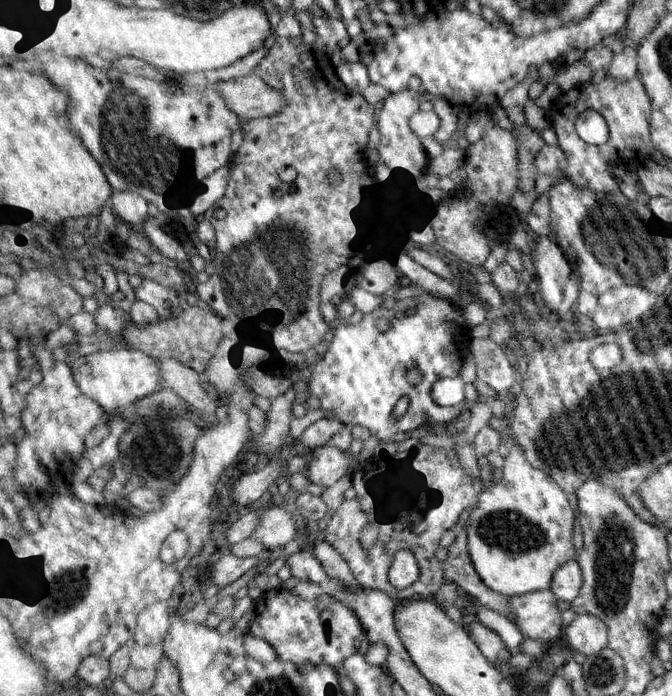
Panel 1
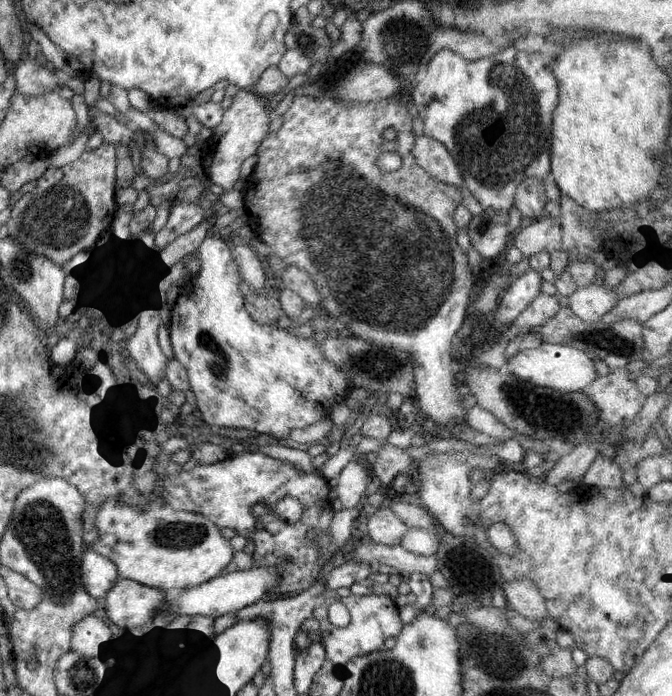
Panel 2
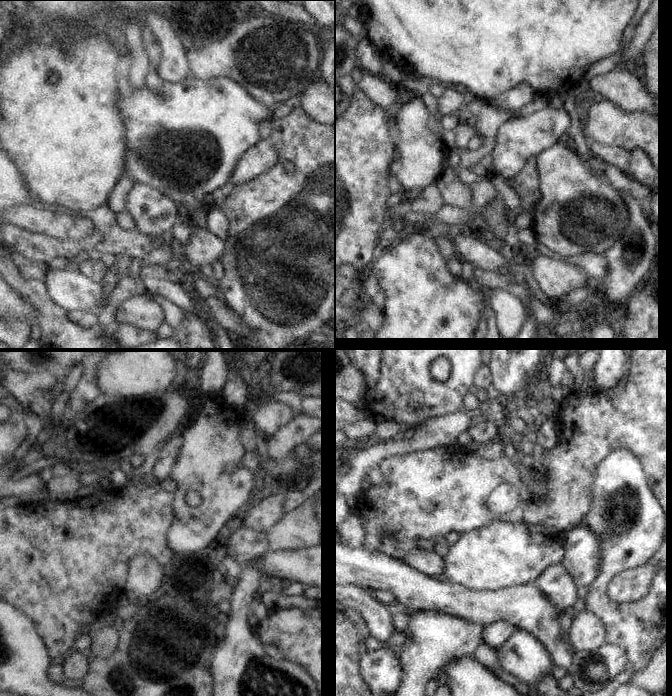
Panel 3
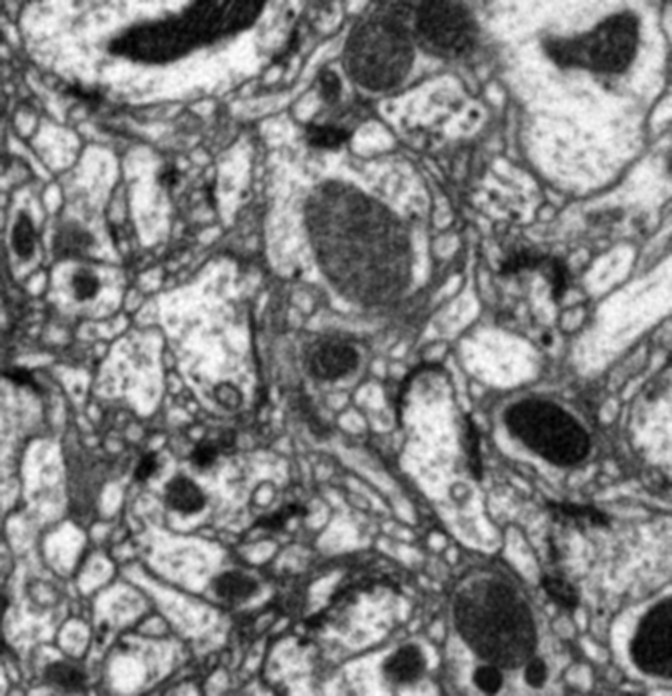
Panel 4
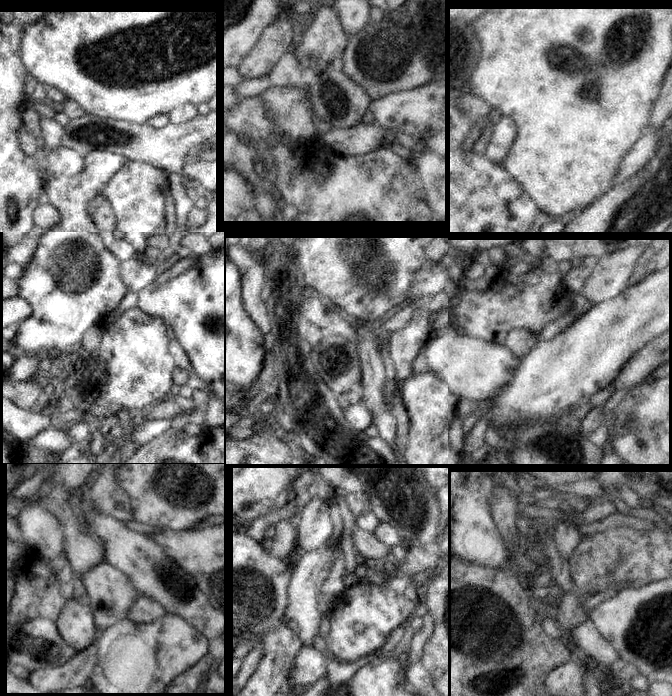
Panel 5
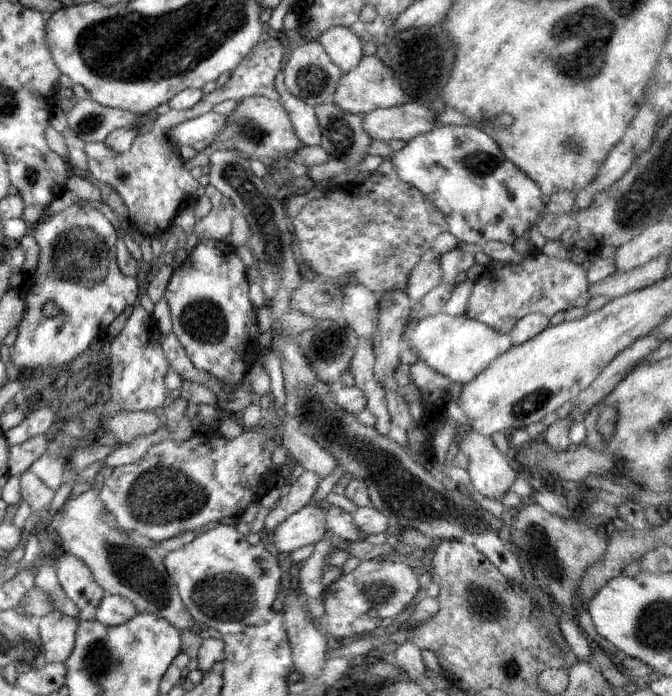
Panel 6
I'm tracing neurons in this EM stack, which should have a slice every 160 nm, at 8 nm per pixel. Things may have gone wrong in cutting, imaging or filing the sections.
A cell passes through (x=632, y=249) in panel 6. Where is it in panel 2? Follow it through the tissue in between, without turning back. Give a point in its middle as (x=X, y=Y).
(x=588, y=302)

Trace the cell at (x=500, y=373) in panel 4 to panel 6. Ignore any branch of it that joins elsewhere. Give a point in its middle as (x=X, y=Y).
(x=462, y=349)

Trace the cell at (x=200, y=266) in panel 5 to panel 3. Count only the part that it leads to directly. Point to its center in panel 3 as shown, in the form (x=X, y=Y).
(x=425, y=305)

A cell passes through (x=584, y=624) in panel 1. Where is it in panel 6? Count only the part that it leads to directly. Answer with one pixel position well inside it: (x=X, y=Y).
(x=56, y=632)

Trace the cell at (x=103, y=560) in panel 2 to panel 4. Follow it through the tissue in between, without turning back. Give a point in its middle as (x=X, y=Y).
(x=63, y=548)

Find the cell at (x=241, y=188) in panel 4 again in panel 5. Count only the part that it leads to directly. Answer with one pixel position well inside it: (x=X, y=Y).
(x=231, y=195)

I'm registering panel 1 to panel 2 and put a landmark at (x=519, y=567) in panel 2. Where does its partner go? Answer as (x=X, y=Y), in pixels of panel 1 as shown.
(x=163, y=570)

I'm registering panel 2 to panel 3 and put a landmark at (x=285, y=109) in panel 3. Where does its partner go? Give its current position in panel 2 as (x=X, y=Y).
(x=384, y=99)

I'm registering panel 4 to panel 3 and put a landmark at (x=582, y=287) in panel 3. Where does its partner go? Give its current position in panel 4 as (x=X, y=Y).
(x=78, y=305)

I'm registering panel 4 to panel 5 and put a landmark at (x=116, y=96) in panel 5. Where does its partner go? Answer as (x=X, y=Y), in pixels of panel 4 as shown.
(x=125, y=83)

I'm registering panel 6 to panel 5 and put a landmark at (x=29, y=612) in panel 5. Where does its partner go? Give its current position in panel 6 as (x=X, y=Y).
(x=13, y=619)

